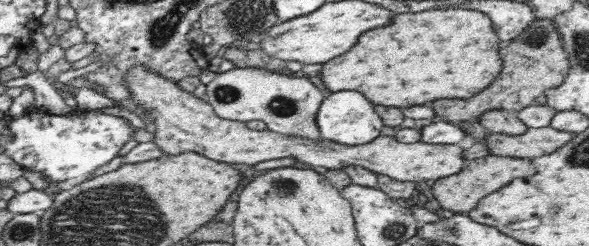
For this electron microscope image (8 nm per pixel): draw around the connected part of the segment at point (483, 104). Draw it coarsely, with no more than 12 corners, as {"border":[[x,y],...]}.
{"border":[[538,18],[499,47],[502,73],[470,99],[434,101],[470,121],[520,111],[564,83],[570,62],[556,20]]}

